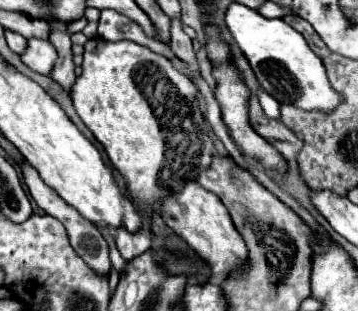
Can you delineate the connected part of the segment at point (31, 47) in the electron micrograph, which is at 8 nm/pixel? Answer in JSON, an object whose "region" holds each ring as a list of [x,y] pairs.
{"region":[[[38,38],[34,40],[28,40],[28,48],[26,48],[26,54],[22,54],[22,62],[28,64],[30,70],[38,72],[38,74],[50,74],[54,64],[56,64],[56,50],[50,42],[42,42]]]}

